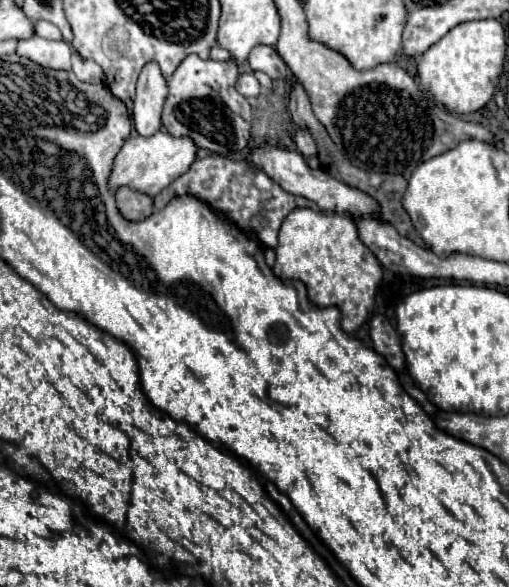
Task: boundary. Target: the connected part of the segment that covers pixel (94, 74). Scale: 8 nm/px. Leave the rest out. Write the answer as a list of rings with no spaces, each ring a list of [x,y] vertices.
[[[73,52],[73,66],[81,82],[89,82],[89,84],[103,82],[103,68],[95,60],[85,60],[79,52]]]

